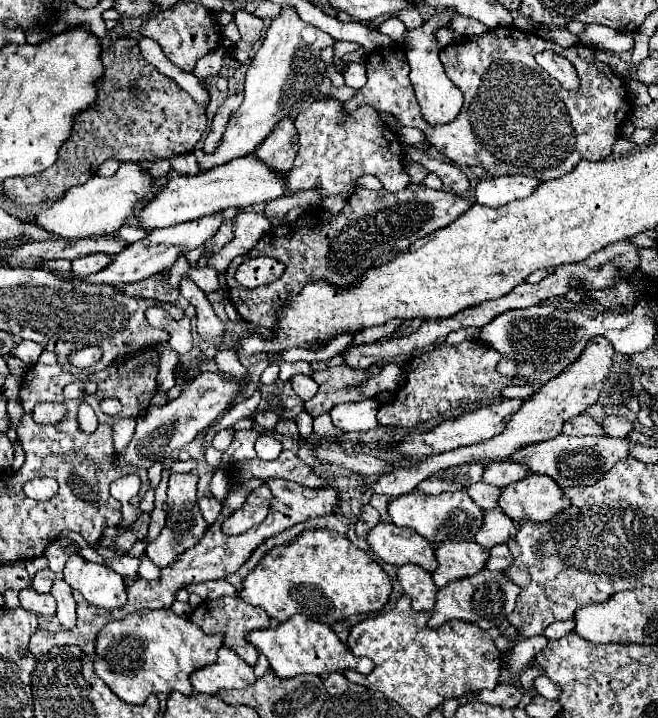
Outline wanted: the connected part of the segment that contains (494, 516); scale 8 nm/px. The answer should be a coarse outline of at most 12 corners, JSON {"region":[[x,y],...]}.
{"region":[[484,512],[476,542],[486,548],[516,536],[504,512]]}

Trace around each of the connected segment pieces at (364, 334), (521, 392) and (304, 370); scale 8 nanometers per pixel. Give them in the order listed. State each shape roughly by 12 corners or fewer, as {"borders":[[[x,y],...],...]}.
{"borders":[[[390,320],[378,328],[366,328],[356,332],[356,344],[378,342],[392,336],[402,322]],[[508,386],[502,398],[524,398],[530,396],[536,388]],[[308,362],[280,364],[280,380],[296,374],[312,374]]]}

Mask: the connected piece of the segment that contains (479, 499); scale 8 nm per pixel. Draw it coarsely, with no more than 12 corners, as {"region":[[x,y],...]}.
{"region":[[478,482],[468,494],[482,510],[496,508],[502,490]]}

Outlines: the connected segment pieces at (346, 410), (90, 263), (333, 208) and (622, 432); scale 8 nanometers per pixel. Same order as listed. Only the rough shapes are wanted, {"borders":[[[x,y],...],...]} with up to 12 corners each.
{"borders":[[[374,400],[338,404],[332,424],[344,432],[379,425]],[[82,256],[72,262],[74,276],[104,270],[112,256]],[[344,196],[326,197],[323,208],[334,215],[344,208]],[[608,416],[602,428],[608,436],[628,438],[634,424],[622,416]]]}

